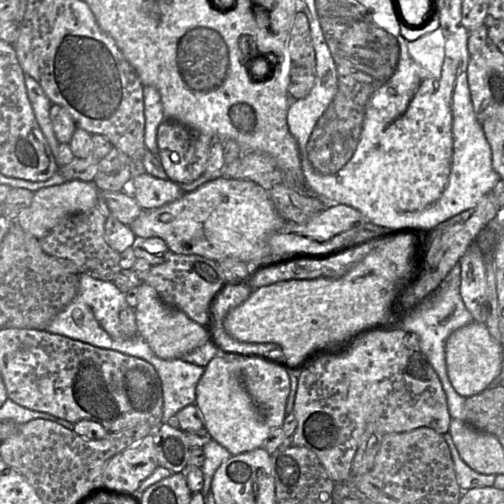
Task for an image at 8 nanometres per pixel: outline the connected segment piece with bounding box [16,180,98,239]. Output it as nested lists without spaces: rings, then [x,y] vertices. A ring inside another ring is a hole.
[[[70,180],[35,191],[31,204],[19,213],[16,221],[25,232],[41,239],[67,216],[88,211],[96,207],[97,202],[98,188],[94,181]]]

